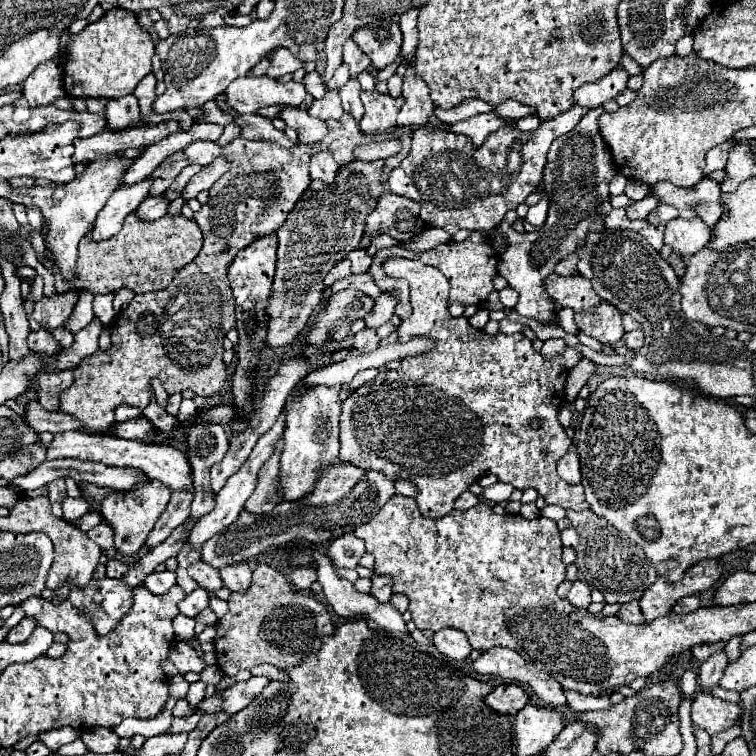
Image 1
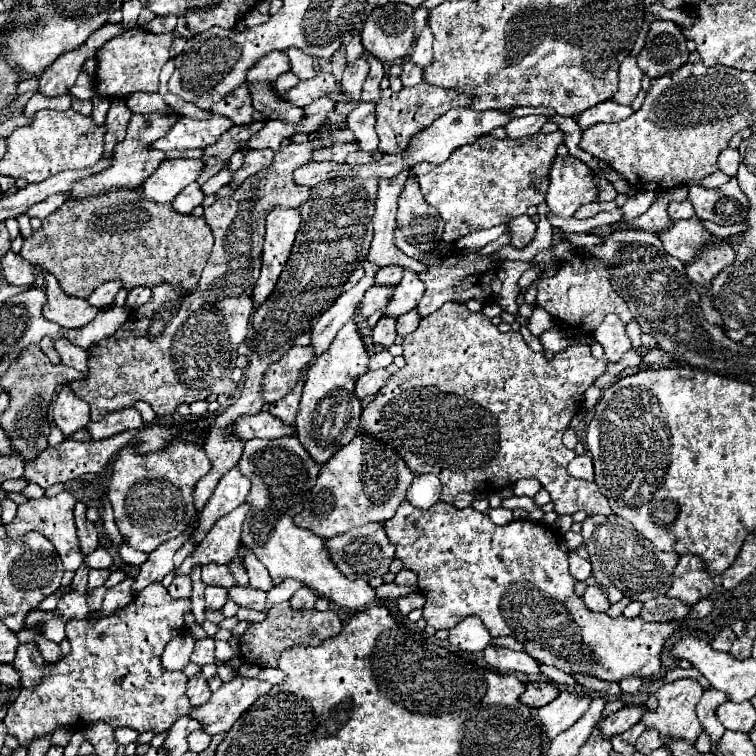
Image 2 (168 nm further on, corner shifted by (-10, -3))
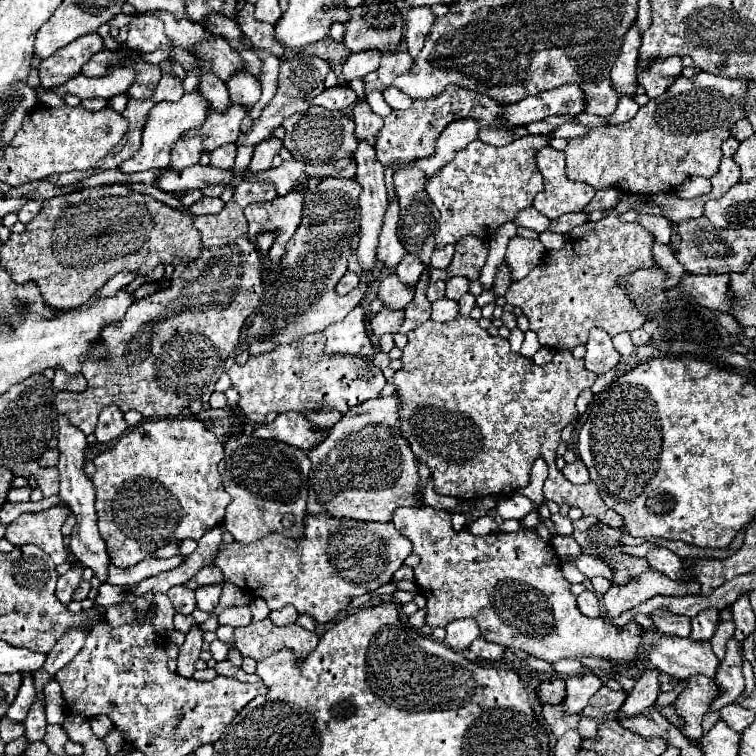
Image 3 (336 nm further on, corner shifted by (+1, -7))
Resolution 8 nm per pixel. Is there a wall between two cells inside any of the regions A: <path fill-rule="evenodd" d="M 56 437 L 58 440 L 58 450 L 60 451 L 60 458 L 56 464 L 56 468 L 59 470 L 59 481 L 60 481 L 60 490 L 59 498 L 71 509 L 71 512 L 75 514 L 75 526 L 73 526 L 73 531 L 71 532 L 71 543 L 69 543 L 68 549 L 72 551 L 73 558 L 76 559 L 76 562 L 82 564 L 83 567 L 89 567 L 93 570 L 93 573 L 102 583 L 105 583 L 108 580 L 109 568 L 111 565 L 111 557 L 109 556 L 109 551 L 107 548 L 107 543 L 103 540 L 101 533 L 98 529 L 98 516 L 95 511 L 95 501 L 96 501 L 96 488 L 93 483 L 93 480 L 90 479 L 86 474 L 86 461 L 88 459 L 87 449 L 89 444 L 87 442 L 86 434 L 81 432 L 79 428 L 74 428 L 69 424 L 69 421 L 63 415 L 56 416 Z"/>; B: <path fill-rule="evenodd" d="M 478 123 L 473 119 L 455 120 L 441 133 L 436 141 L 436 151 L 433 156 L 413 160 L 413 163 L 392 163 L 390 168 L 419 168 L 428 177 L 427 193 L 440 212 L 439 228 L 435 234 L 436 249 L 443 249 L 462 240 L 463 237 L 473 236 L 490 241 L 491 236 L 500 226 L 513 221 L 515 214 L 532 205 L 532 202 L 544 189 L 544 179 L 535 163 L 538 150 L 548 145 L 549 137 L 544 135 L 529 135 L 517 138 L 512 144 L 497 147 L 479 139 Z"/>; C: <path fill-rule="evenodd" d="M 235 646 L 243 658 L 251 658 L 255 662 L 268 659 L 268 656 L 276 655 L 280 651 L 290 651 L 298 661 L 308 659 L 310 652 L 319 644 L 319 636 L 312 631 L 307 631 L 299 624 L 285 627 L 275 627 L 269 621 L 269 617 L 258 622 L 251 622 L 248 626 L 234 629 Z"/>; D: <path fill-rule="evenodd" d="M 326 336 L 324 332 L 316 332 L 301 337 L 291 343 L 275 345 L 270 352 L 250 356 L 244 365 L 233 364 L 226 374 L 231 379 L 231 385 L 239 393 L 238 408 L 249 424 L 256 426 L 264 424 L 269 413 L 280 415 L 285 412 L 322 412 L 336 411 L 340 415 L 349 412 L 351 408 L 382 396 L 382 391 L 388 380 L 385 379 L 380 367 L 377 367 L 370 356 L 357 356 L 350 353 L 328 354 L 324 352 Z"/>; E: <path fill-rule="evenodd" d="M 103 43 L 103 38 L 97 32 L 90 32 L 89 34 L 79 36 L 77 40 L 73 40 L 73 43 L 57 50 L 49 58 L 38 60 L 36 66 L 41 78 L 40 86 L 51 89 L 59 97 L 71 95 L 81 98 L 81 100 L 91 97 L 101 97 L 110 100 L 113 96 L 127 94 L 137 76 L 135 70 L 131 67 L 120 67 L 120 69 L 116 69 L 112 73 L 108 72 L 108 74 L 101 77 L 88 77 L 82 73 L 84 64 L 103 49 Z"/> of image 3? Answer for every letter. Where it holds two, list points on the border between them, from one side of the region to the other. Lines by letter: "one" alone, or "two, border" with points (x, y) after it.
A: one
B: two, border (476, 139), (461, 149), (449, 163), (434, 175), (428, 177)
C: one
D: one
E: two, border (81, 73), (60, 86), (51, 89)

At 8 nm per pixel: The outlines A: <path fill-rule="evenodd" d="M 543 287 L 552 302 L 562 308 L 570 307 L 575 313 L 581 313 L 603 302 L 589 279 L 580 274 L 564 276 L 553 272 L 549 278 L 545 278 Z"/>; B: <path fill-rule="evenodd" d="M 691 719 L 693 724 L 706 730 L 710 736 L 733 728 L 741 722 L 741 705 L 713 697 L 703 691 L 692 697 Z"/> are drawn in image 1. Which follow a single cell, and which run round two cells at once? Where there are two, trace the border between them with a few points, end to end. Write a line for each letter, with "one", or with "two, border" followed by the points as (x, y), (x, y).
A: one
B: one

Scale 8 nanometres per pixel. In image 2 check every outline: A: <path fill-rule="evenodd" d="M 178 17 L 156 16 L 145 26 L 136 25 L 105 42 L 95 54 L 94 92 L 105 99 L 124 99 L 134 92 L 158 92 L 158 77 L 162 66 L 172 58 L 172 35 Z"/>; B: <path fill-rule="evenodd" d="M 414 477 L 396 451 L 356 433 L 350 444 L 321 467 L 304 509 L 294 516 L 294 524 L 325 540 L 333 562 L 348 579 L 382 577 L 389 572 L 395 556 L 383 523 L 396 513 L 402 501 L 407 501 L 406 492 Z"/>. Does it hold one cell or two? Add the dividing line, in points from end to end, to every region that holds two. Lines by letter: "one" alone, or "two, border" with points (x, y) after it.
A: two, border (144, 26), (146, 30), (153, 33), (162, 32), (170, 34)
B: two, border (382, 523), (368, 522), (352, 527), (343, 533), (325, 540)

